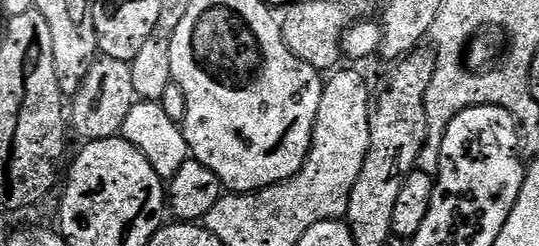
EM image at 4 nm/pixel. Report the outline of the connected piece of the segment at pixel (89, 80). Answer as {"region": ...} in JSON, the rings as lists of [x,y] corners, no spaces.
{"region":[[[98,57],[91,64],[83,84],[71,95],[71,105],[67,110],[67,118],[71,130],[85,142],[98,142],[120,135],[123,123],[131,112],[134,102],[138,101],[135,84],[131,81],[129,63],[114,58]]]}

